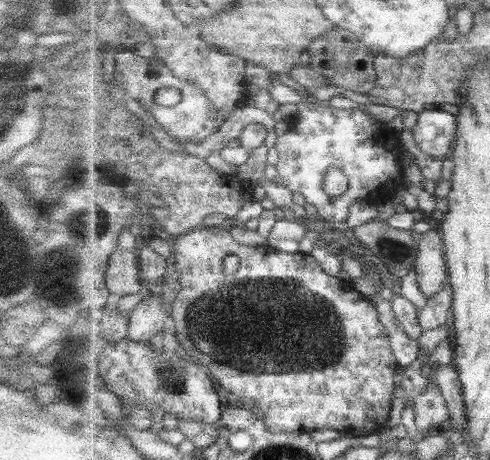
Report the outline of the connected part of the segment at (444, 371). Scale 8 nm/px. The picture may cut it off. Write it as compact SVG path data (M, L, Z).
M453 364L433 370L431 384L440 386L441 392L450 403L451 420L447 426L453 430L465 430L469 418L466 413L463 382L457 367Z

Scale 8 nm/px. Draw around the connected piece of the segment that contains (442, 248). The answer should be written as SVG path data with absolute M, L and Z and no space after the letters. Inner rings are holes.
M435 229L422 234L416 268L420 290L426 294L428 300L446 289L449 267L445 238Z

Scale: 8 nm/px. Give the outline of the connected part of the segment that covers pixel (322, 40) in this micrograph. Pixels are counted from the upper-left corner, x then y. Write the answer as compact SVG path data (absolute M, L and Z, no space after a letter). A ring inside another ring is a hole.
M339 27L333 29L328 34L317 38L310 45L308 52L311 55L310 66L325 74L329 78L330 84L338 86L344 91L353 90L367 96L377 87L378 74L375 66L377 56L352 31Z

